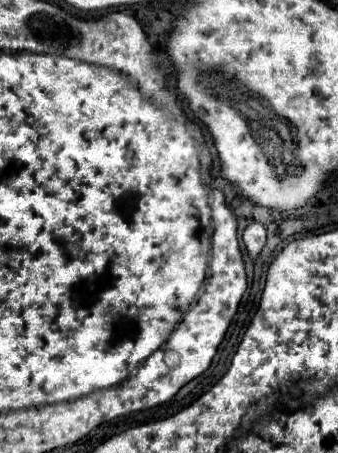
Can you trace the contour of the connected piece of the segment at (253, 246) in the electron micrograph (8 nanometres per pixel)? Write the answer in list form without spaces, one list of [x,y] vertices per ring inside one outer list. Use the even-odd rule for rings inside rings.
[[[251,222],[245,232],[243,232],[243,242],[245,242],[245,248],[247,248],[247,254],[251,260],[255,260],[263,246],[267,244],[267,236],[265,236],[265,226],[259,224],[259,222]]]

